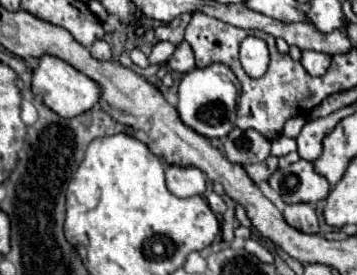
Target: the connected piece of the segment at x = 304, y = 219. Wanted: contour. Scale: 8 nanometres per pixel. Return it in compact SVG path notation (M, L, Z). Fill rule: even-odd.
M295 203L295 205L287 205L283 211L285 221L303 231L303 233L319 233L319 223L317 223L317 213L309 203Z

